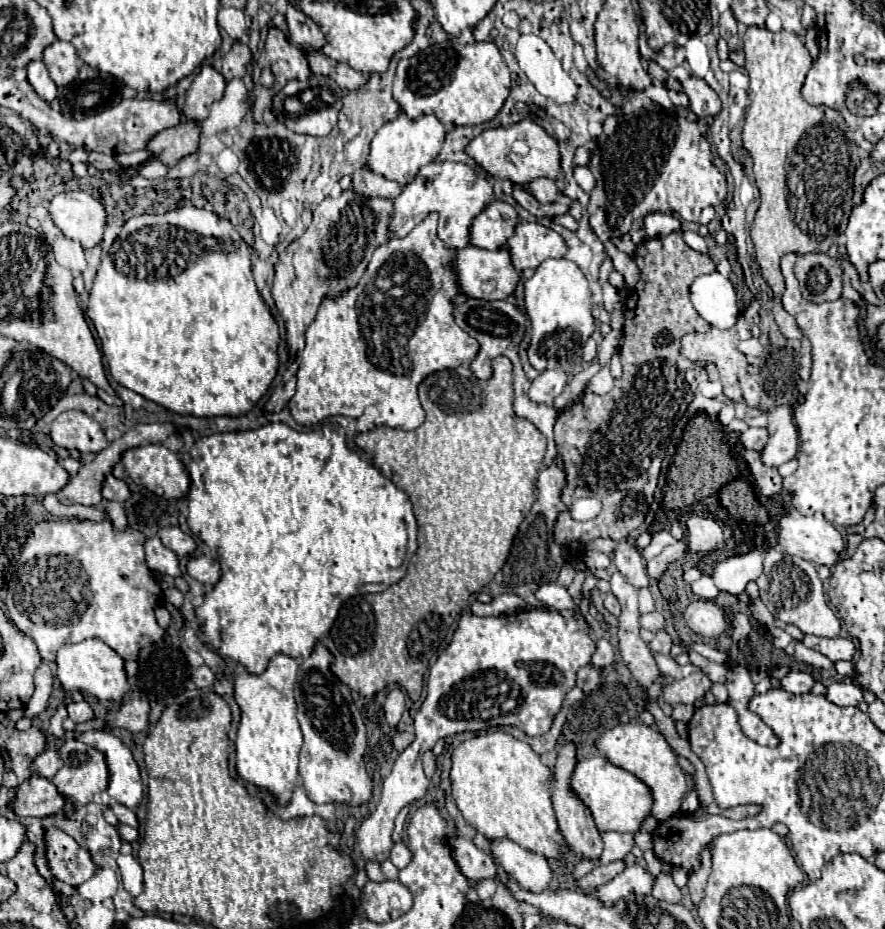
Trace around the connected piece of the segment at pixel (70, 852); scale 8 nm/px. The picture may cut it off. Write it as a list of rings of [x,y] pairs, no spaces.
[[[49,826],[43,832],[45,838],[45,858],[53,876],[71,886],[79,886],[89,880],[97,866],[91,860],[89,852],[83,850],[69,834],[63,830]]]

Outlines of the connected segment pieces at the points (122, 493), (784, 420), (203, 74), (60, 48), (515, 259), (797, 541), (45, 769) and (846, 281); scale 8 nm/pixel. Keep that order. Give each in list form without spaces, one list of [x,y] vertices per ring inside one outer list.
[[[107,474],[105,480],[103,480],[103,488],[101,488],[101,494],[105,500],[127,500],[131,494],[129,494],[129,488],[123,480],[117,480],[113,474]]]
[[[777,406],[769,414],[767,432],[769,432],[769,440],[761,450],[761,462],[765,462],[765,466],[779,468],[781,464],[795,458],[799,436],[797,436],[797,426],[793,422],[793,412],[789,406]]]
[[[203,66],[195,76],[183,104],[183,114],[191,122],[203,122],[209,116],[209,108],[225,92],[225,80],[213,66]]]
[[[55,40],[53,44],[49,44],[43,52],[43,62],[57,88],[67,86],[79,74],[79,56],[71,42]]]
[[[519,222],[515,234],[507,240],[507,248],[511,254],[511,262],[517,272],[523,268],[537,268],[547,258],[563,258],[567,246],[563,238],[545,228],[539,222]]]
[[[795,510],[779,520],[779,544],[787,554],[823,566],[833,566],[845,548],[837,528],[821,514],[803,516]]]
[[[45,748],[33,762],[31,762],[31,774],[43,776],[43,778],[53,778],[55,772],[61,768],[61,758],[55,748]]]
[[[845,273],[842,275],[842,280],[843,280],[842,297],[849,299],[855,303],[860,301],[862,299],[861,294],[851,286],[850,279]]]

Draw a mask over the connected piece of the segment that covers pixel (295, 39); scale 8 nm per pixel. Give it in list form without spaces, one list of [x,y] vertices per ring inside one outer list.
[[[291,4],[287,8],[285,18],[287,18],[287,26],[289,26],[289,40],[297,48],[319,50],[325,44],[325,36],[321,34],[319,26],[309,16],[295,10]]]

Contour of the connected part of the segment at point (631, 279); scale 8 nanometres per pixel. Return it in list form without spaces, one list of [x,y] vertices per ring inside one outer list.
[[[613,250],[613,254],[609,254],[609,256],[613,256],[611,258],[613,260],[613,268],[619,274],[623,274],[625,286],[629,290],[633,290],[633,286],[637,284],[637,278],[639,278],[639,270],[637,270],[637,264],[633,262],[633,258],[627,258],[627,254],[619,254],[619,250]]]

